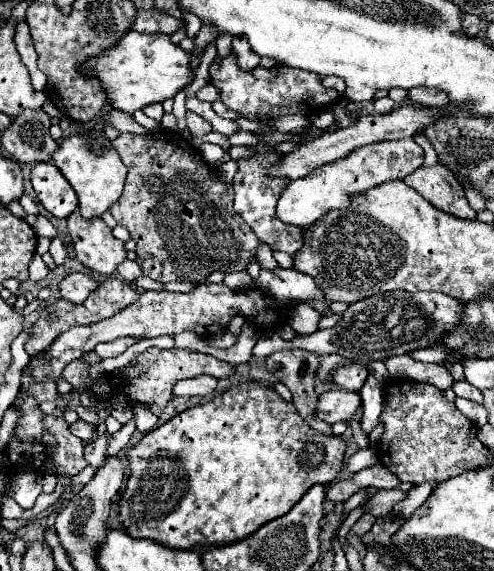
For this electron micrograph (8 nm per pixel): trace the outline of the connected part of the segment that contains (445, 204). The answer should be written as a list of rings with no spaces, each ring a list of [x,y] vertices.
[[[420,167],[408,175],[404,183],[416,189],[436,209],[460,219],[476,219],[476,211],[468,205],[464,189],[448,171],[444,171],[444,167]]]

